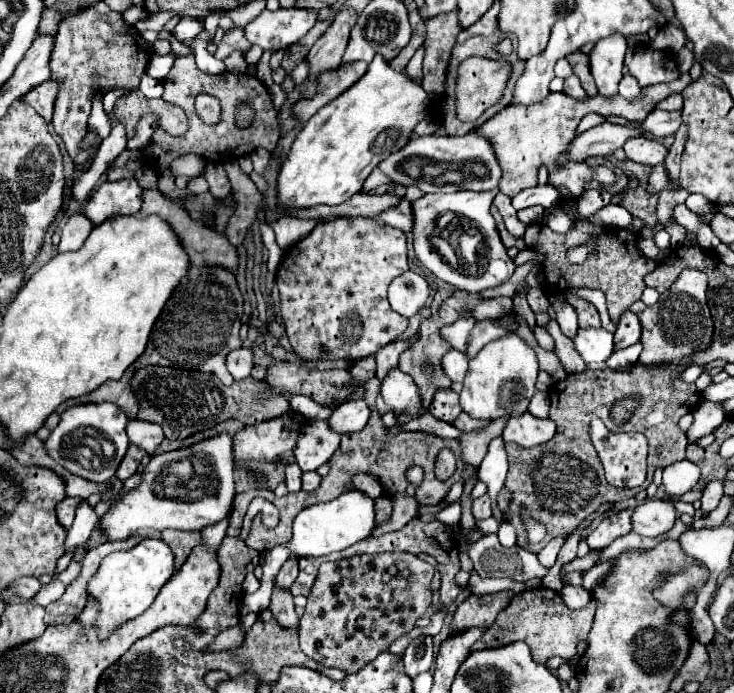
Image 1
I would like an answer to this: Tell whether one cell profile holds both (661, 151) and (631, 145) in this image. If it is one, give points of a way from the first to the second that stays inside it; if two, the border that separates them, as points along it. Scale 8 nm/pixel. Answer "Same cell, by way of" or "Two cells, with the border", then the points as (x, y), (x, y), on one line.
Same cell, by way of (646, 150)

